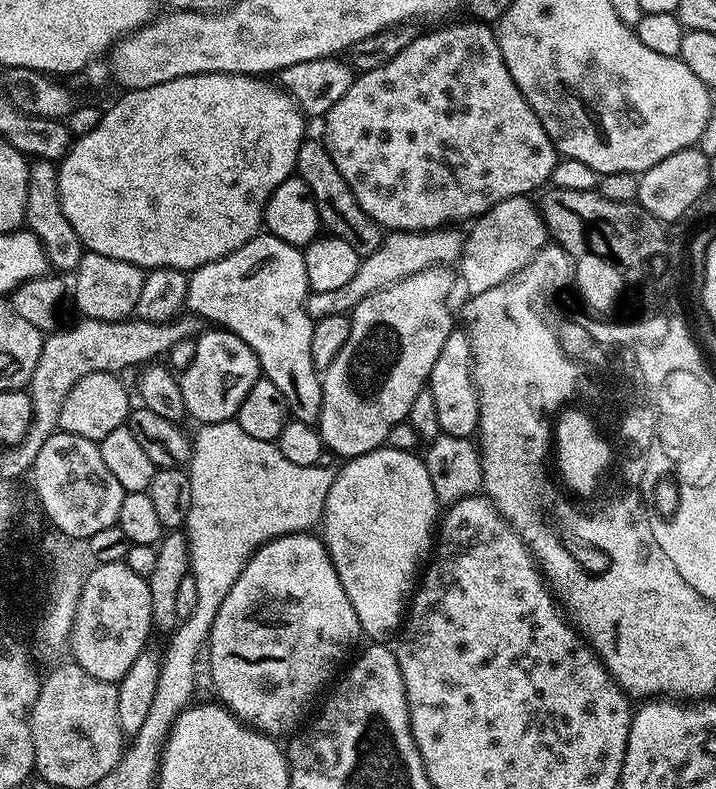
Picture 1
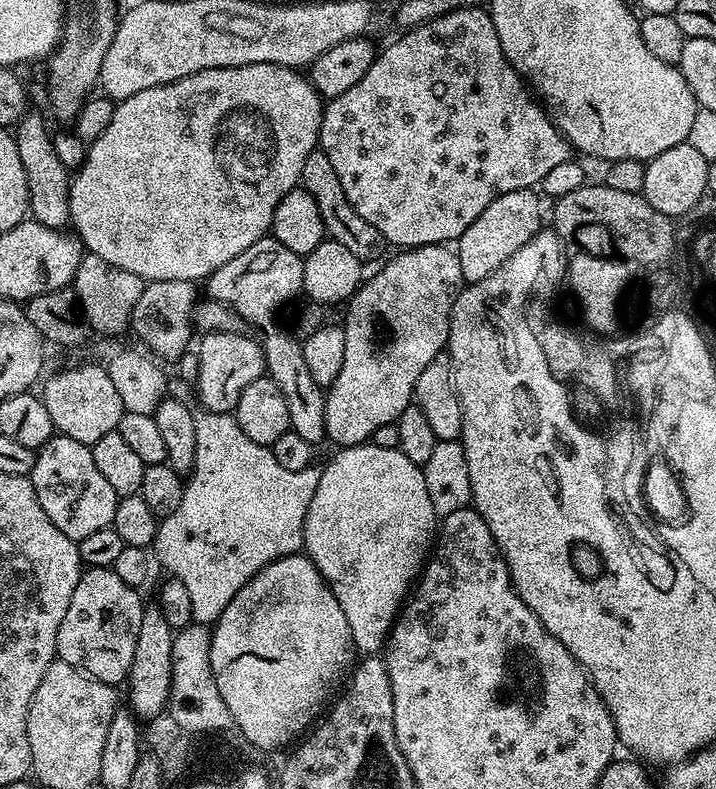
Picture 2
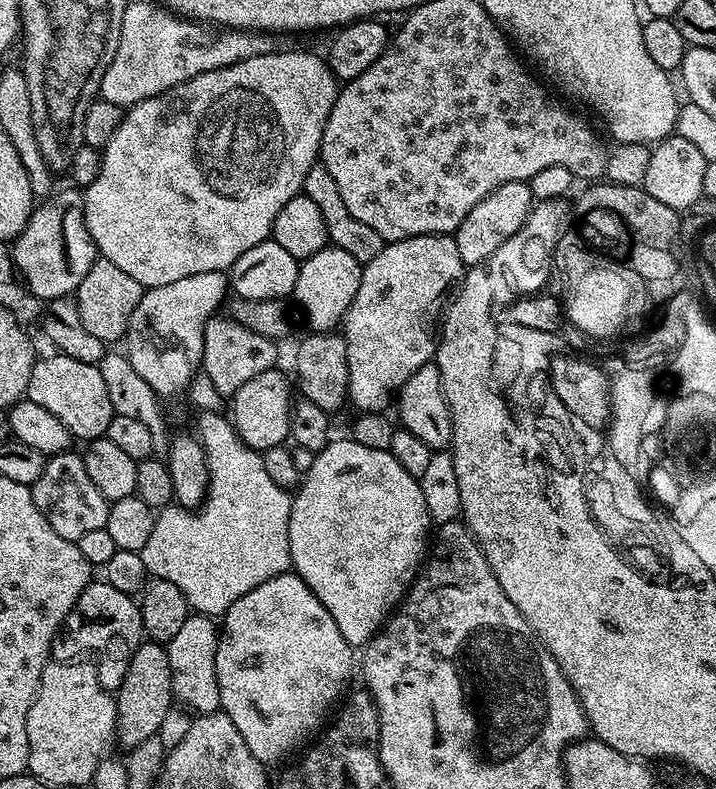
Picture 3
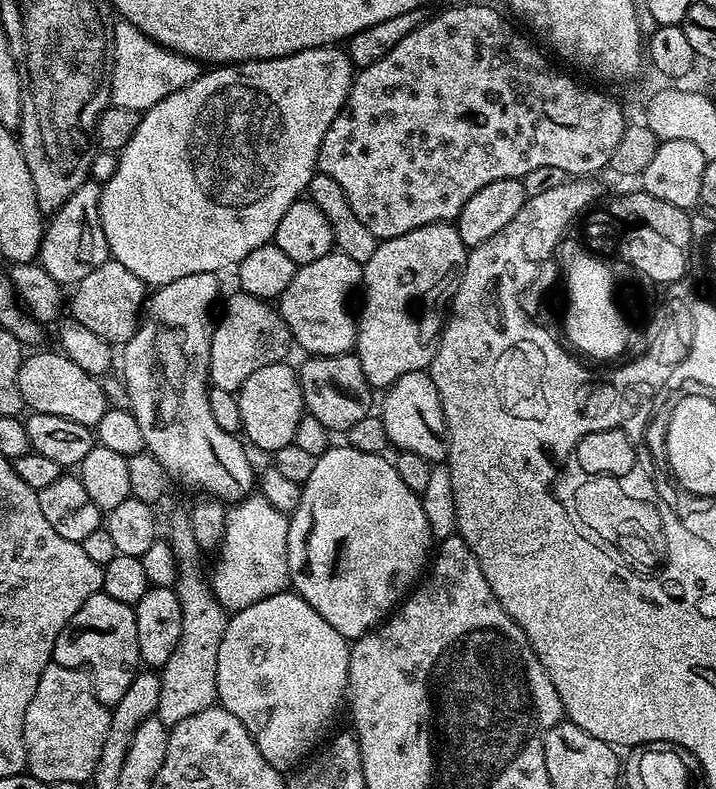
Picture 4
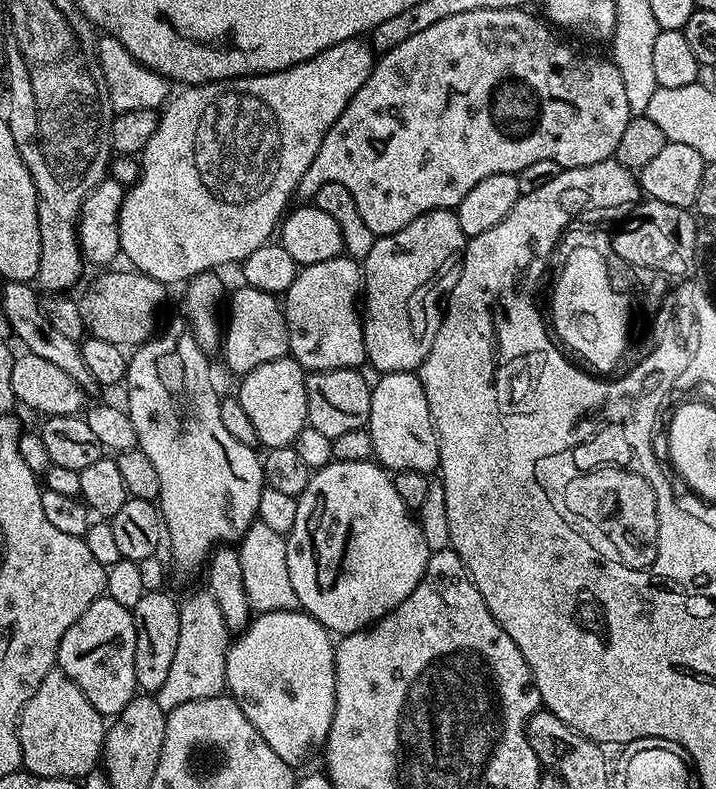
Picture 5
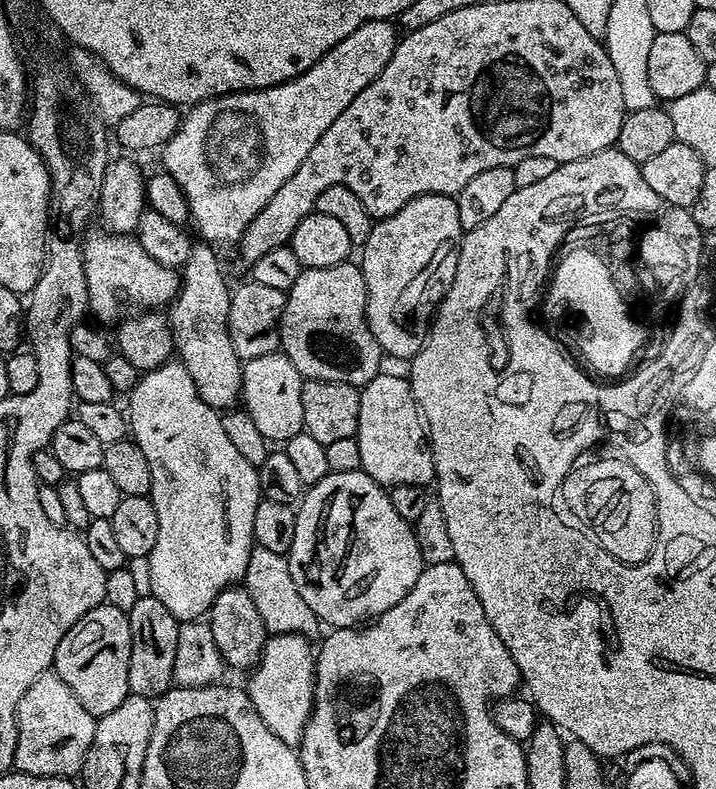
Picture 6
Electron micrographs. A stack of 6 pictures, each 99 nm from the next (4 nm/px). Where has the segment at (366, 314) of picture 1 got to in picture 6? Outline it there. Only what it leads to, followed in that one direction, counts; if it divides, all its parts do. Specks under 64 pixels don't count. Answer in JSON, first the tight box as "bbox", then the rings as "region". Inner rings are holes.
{"bbox":[358,192,461,362],"region":[[[427,192],[406,202],[398,214],[390,214],[384,220],[373,223],[370,238],[366,238],[362,245],[364,257],[358,260],[358,267],[366,282],[368,329],[370,334],[374,334],[385,357],[397,356],[408,362],[415,356],[422,340],[412,333],[412,315],[424,296],[424,287],[443,266],[444,259],[453,255],[461,239],[455,196]]]}

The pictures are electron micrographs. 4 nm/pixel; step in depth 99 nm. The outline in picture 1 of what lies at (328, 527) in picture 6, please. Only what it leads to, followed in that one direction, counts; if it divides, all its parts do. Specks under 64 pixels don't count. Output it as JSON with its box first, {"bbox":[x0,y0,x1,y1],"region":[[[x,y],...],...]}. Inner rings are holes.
{"bbox":[318,448,438,642],"region":[[[375,448],[372,452],[367,452],[361,456],[354,456],[343,461],[339,465],[334,486],[330,486],[330,494],[326,494],[326,506],[324,507],[324,519],[318,525],[319,535],[322,537],[326,550],[334,562],[334,570],[338,570],[338,578],[342,581],[342,590],[346,590],[346,598],[350,598],[350,606],[354,606],[354,614],[358,614],[361,633],[372,642],[388,642],[401,631],[402,621],[406,616],[406,609],[418,587],[418,581],[422,576],[422,569],[426,561],[434,551],[434,533],[438,528],[438,503],[436,500],[433,483],[430,474],[424,465],[423,459],[415,451],[407,452],[397,448]]]}

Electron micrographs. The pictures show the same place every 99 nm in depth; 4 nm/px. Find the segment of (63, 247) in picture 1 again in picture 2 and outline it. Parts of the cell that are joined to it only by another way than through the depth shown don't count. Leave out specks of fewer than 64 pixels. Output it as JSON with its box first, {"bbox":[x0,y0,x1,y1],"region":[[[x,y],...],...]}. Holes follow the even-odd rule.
{"bbox":[14,110,72,229],"region":[[[29,110],[14,125],[14,135],[18,158],[22,158],[22,170],[26,170],[28,210],[31,219],[51,228],[67,229],[72,219],[68,201],[72,189],[70,170],[62,164],[62,159],[58,156],[53,133],[48,133],[47,122],[35,110]]]}

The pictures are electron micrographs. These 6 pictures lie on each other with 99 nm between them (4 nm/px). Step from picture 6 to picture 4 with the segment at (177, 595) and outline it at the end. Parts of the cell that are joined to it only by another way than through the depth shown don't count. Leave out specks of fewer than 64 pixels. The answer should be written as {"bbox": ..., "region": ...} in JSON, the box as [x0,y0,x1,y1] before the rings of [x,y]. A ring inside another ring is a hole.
{"bbox":[122,272,254,502],"region":[[[215,272],[186,274],[186,278],[174,278],[174,282],[159,285],[153,291],[156,293],[147,297],[136,333],[122,346],[124,388],[128,391],[127,407],[134,418],[138,418],[138,426],[142,429],[144,447],[162,462],[169,481],[176,483],[177,480],[188,488],[201,488],[204,491],[201,493],[221,502],[239,502],[253,491],[254,468],[252,472],[252,464],[244,453],[245,445],[214,422],[208,401],[208,363],[214,327],[212,303],[220,292],[220,279]]]}

